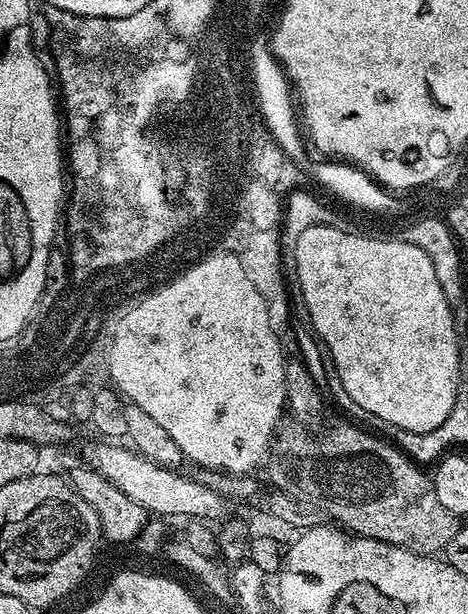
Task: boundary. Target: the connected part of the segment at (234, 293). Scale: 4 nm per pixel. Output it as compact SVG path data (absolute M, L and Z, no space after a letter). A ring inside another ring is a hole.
M213 258L213 262L204 262L202 266L197 266L197 270L193 270L190 278L180 278L177 286L167 287L163 293L154 295L149 302L140 302L137 310L121 310L120 316L114 319L113 327L109 329L109 335L109 362L113 366L112 385L122 398L143 408L143 412L148 412L170 434L171 440L179 444L182 455L192 465L206 466L208 470L226 470L229 474L248 475L266 465L275 435L278 433L277 425L281 422L281 413L285 414L287 410L284 384L287 354L277 339L277 334L272 330L263 296L253 294L253 286L245 282L245 274L241 274L241 266L237 266L233 258Z

